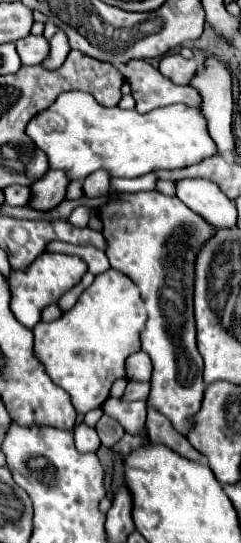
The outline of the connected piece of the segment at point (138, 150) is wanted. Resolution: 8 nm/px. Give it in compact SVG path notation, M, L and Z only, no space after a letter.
M75 91L75 97L71 93L63 93L55 105L51 107L55 113L51 129L45 131L35 123L35 119L29 121L25 127L25 135L35 143L37 149L41 149L47 155L49 169L61 169L69 177L69 181L83 181L87 175L91 175L97 169L107 171L111 177L139 177L145 173L151 173L155 169L179 169L189 167L193 163L199 163L205 157L211 157L217 153L215 143L211 141L207 133L207 121L205 117L187 107L187 105L169 105L153 109L145 115L133 111L125 111L121 107L101 107L89 93Z

